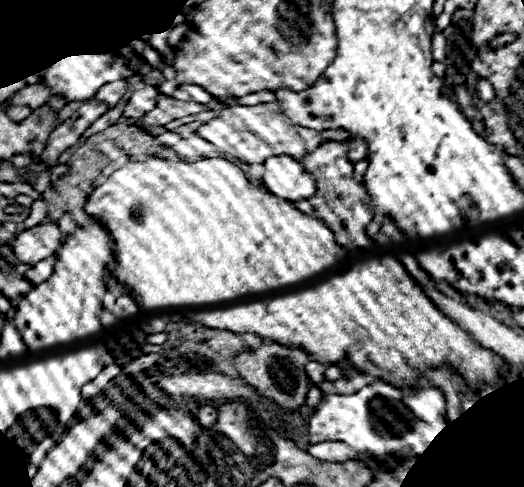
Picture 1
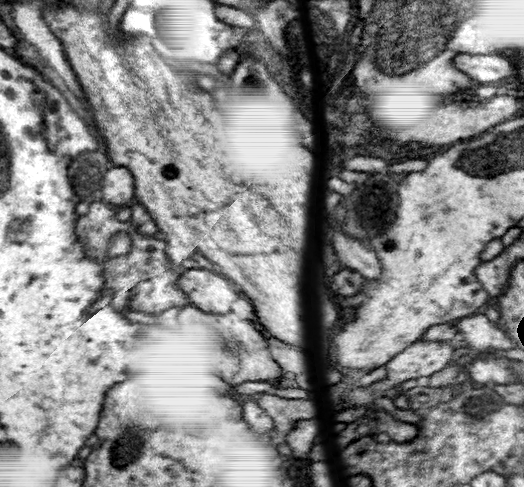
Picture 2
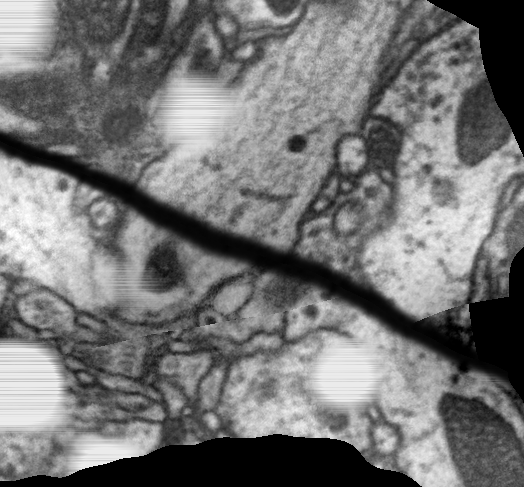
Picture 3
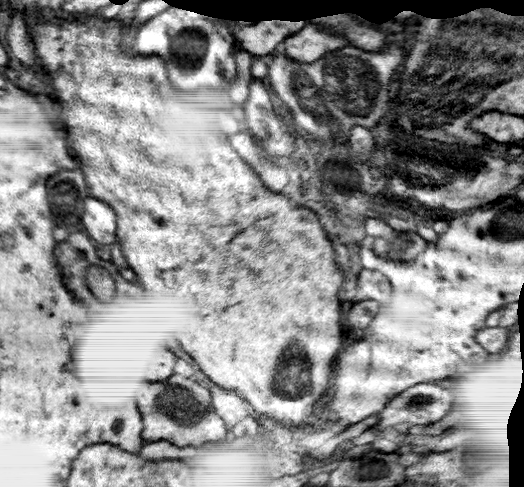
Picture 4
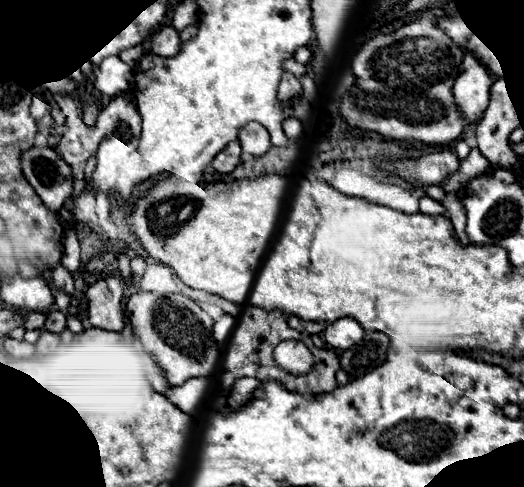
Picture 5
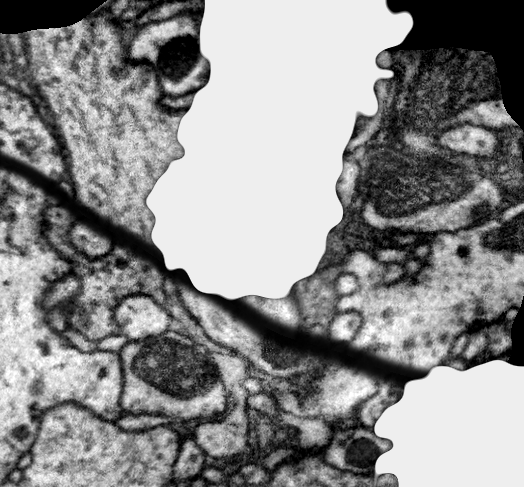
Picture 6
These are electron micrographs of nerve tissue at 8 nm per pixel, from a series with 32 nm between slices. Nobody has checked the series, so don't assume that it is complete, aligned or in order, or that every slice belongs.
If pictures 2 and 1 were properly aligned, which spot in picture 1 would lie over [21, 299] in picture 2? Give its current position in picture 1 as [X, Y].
[431, 142]

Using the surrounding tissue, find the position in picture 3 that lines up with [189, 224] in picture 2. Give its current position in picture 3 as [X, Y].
[278, 207]

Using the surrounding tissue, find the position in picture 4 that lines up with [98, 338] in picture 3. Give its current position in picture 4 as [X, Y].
[353, 442]

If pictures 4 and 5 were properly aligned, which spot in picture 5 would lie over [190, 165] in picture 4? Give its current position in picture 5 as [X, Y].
[410, 253]

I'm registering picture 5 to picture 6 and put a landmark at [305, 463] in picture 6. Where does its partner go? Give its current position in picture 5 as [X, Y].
[56, 228]

